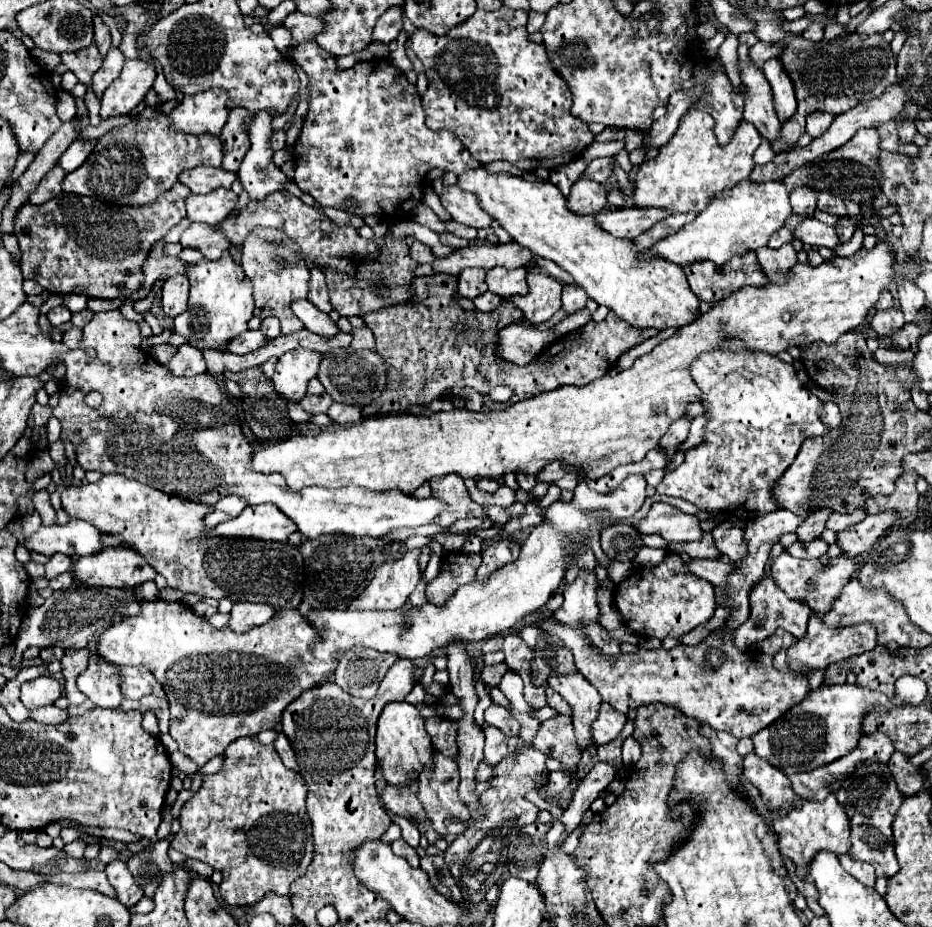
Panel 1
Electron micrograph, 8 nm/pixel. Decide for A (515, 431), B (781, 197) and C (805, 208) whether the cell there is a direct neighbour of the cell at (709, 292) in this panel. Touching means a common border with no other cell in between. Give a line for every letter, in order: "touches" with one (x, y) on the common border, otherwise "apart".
A: touches (742, 288)
B: touches (720, 264)
C: apart

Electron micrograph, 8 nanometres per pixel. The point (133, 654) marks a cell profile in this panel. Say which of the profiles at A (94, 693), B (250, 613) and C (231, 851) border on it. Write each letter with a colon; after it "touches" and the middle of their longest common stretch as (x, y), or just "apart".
A: touches (108, 661)
B: touches (251, 629)
C: touches (237, 739)

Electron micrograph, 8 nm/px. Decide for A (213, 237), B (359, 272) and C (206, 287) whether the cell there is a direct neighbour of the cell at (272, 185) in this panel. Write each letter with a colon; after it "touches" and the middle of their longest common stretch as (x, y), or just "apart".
A: apart
B: touches (267, 194)
C: apart

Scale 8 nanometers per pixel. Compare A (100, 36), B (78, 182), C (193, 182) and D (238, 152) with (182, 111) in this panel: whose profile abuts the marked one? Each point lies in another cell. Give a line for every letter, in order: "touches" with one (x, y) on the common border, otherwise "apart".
A: apart
B: touches (186, 132)
C: apart
D: touches (224, 124)

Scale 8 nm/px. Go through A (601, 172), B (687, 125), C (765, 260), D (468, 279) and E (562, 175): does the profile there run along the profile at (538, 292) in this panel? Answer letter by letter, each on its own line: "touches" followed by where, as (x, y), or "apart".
A: apart
B: apart
C: apart
D: apart
E: apart

